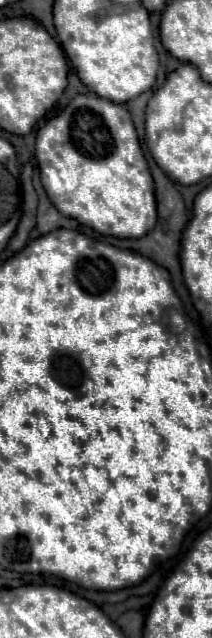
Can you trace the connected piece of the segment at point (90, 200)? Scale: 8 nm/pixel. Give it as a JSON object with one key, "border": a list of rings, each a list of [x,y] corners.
{"border":[[[78,94],[56,118],[48,120],[38,130],[36,160],[44,190],[48,178],[46,194],[50,202],[64,216],[76,218],[80,224],[94,228],[102,235],[116,238],[142,238],[154,228],[156,224],[154,180],[140,150],[132,118],[122,104],[106,102],[106,98],[98,98],[96,94]]]}

